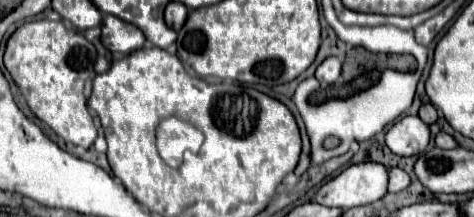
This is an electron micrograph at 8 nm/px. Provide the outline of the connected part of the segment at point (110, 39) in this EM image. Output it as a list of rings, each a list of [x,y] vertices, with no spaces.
[[[105,16],[101,22],[101,42],[113,54],[129,54],[143,48],[145,36],[135,24],[123,22],[117,16]]]

